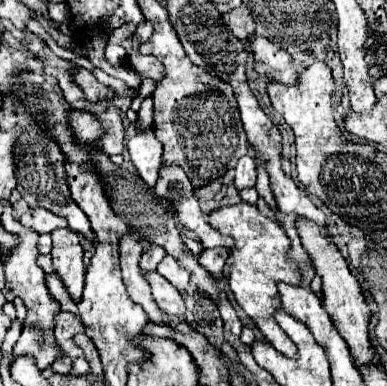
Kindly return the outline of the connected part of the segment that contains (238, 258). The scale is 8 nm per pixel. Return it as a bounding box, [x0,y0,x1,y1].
[208,202,300,358]

